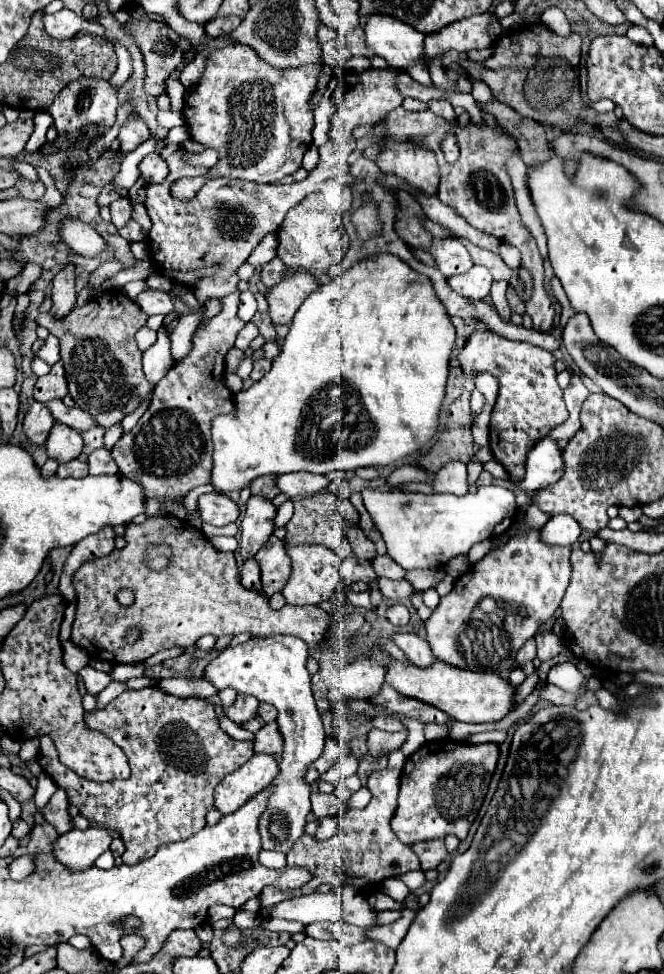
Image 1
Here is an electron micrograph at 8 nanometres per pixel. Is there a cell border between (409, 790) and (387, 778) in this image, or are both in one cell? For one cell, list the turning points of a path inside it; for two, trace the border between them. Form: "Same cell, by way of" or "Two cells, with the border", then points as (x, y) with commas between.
Two cells, with the border (401, 771), (397, 809), (391, 822), (391, 828), (402, 843), (411, 846)

